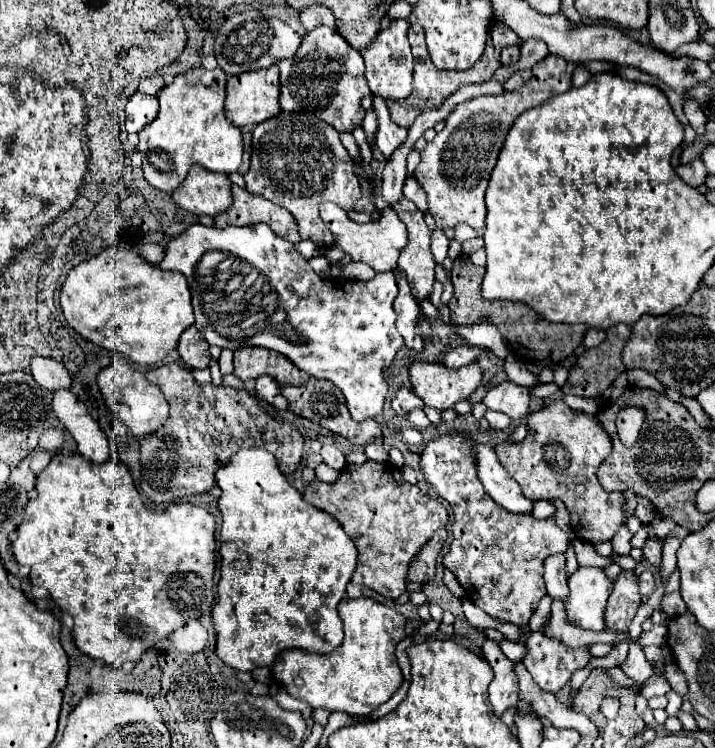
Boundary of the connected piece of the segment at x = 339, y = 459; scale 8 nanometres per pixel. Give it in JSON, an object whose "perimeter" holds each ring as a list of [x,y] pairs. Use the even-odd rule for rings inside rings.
{"perimeter":[[[323,446],[321,448],[321,456],[323,456],[323,462],[335,470],[341,470],[345,466],[345,456],[343,452],[337,448],[337,446]]]}

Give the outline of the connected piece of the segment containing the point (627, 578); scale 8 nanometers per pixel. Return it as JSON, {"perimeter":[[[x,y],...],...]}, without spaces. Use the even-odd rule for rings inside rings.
{"perimeter":[[[623,570],[613,586],[605,608],[605,628],[617,632],[629,632],[629,624],[635,618],[637,608],[641,606],[641,596],[637,588],[637,576],[633,570]]]}

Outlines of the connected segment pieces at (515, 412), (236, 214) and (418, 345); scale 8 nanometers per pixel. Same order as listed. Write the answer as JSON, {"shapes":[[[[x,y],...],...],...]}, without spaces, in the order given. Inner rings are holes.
{"shapes":[[[[503,382],[493,386],[487,396],[483,398],[483,404],[489,410],[497,410],[507,414],[511,420],[521,420],[529,414],[529,390],[523,386],[517,386],[513,382]]],[[[235,184],[231,190],[233,190],[233,206],[227,212],[215,216],[217,228],[251,226],[257,222],[265,222],[281,238],[285,238],[293,244],[301,242],[297,222],[285,208],[279,208],[277,204],[273,204],[267,198],[261,198],[257,194],[249,194],[245,188],[239,188]]],[[[395,270],[397,276],[397,284],[399,284],[399,294],[395,298],[395,312],[397,312],[397,330],[405,340],[405,346],[409,350],[421,352],[423,350],[423,340],[421,336],[415,332],[415,322],[417,316],[421,316],[417,300],[411,296],[409,284],[405,282],[405,278],[401,278],[401,272]]]]}

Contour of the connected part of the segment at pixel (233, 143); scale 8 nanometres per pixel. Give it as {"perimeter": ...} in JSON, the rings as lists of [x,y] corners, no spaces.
{"perimeter":[[[191,68],[185,74],[175,76],[175,80],[159,92],[159,114],[149,126],[145,126],[145,130],[139,132],[137,146],[145,156],[145,180],[153,188],[163,192],[177,190],[193,164],[201,164],[211,172],[237,172],[243,154],[243,138],[239,128],[225,118],[225,82],[227,74],[221,68]]]}

